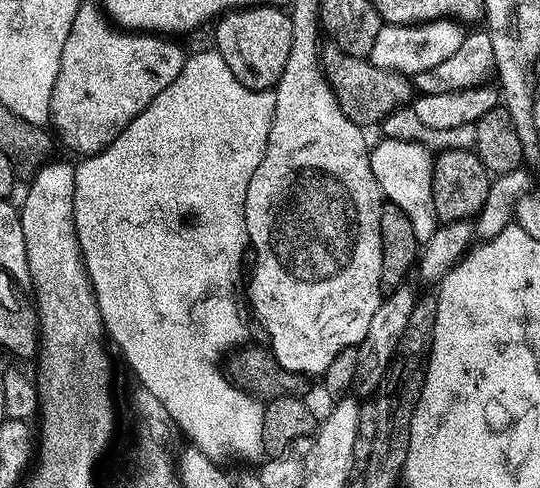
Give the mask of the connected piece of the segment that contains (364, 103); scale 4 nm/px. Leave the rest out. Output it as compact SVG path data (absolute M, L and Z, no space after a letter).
M331 43L320 50L320 68L328 86L332 88L334 99L338 101L338 107L342 107L342 115L361 127L379 126L386 115L407 106L414 97L413 84L405 74L383 69L362 57L351 57Z

